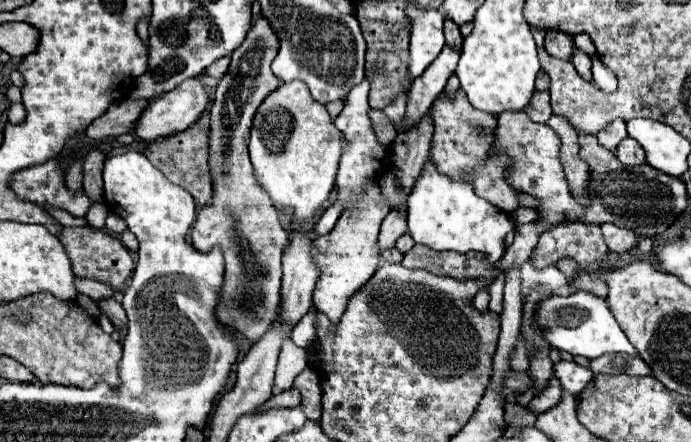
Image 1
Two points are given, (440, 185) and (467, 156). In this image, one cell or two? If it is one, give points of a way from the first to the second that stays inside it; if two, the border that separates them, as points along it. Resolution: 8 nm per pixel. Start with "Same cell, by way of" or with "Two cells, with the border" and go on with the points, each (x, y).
Two cells, with the border (429, 159), (434, 163), (439, 173), (448, 175), (450, 178), (457, 179), (460, 182), (471, 183), (476, 196), (483, 198)

